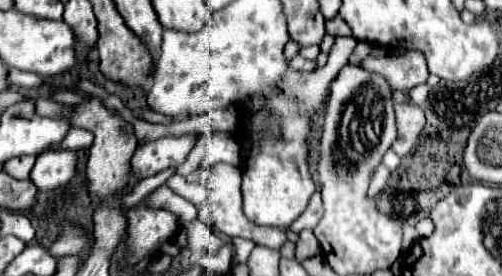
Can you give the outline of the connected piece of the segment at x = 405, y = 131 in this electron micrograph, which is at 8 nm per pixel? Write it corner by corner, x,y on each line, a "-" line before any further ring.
412,103
394,105
396,111
396,125
398,125
398,139
392,145
392,151
398,157
406,157
418,141
418,135
424,127
424,111

